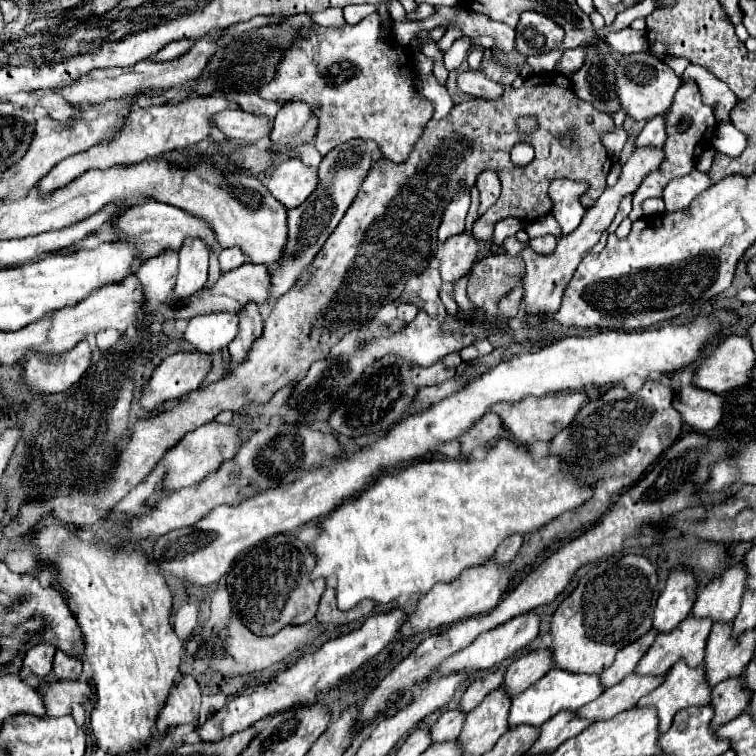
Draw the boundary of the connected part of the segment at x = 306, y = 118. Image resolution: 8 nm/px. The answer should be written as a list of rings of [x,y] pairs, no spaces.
[[[290,101],[286,103],[276,119],[274,119],[274,131],[270,135],[272,143],[282,143],[282,147],[298,147],[302,143],[310,143],[314,137],[312,131],[316,131],[316,117],[312,109],[304,101]]]

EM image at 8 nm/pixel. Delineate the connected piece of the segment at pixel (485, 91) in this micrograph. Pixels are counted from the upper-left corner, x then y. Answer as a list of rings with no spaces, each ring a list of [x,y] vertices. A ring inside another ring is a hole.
[[[466,71],[458,75],[458,87],[464,93],[470,93],[474,97],[482,97],[486,101],[498,101],[504,95],[504,85],[494,83],[486,77],[482,77],[480,71]]]

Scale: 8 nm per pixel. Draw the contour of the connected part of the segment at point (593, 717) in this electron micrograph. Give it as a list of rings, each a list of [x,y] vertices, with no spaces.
[[[628,675],[622,683],[606,689],[598,699],[588,703],[586,707],[576,711],[576,717],[588,721],[608,721],[618,713],[632,709],[642,695],[648,695],[654,687],[662,683],[662,677],[642,677],[642,675]]]

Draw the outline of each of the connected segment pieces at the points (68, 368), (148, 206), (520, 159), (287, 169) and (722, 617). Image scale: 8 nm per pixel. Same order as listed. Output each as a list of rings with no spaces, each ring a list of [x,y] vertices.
[[[84,341],[48,361],[38,357],[26,359],[22,367],[24,381],[32,393],[62,393],[80,381],[84,371],[90,367],[90,355],[90,345]]]
[[[148,201],[144,205],[126,207],[122,211],[122,215],[118,217],[116,227],[120,231],[120,239],[134,239],[134,243],[138,243],[138,247],[142,247],[142,253],[146,259],[158,257],[164,251],[180,251],[180,247],[184,245],[186,239],[202,239],[210,247],[210,251],[222,249],[216,239],[214,229],[202,217],[190,215],[188,211],[184,211],[180,207],[170,207],[170,205],[158,203],[158,201]]]
[[[516,143],[512,147],[512,163],[514,165],[528,165],[534,159],[534,147],[528,143]]]
[[[290,157],[272,171],[268,189],[282,205],[294,209],[308,199],[316,185],[318,185],[316,169],[304,165],[298,157]]]
[[[742,565],[730,567],[698,593],[692,615],[696,619],[708,617],[714,623],[730,625],[740,611],[744,585],[746,585],[746,575],[742,575]]]

